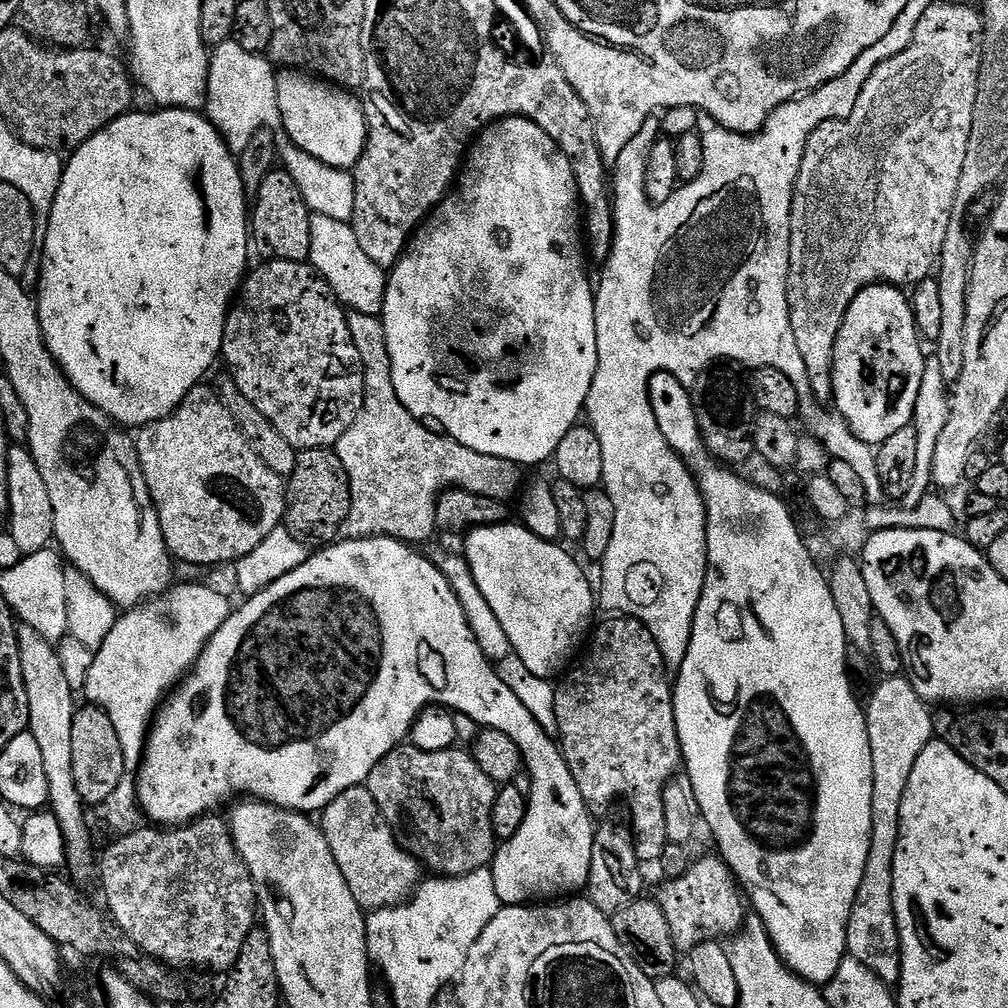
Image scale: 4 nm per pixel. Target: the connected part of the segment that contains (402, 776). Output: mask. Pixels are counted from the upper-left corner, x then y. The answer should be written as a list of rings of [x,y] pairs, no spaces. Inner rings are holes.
[[[405,742],[378,762],[369,774],[366,787],[368,793],[378,802],[380,817],[396,835],[397,842],[419,860],[429,873],[437,877],[465,876],[474,870],[482,870],[491,865],[496,857],[498,839],[494,830],[492,815],[498,785],[486,778],[482,766],[478,766],[475,755],[460,746],[446,750],[418,750],[411,742]]]

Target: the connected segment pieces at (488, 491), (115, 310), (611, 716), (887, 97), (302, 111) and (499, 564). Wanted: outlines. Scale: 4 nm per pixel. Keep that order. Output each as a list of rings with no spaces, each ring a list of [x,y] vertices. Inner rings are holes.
[[[349,311],[347,318],[354,346],[364,363],[364,405],[350,430],[334,445],[352,491],[352,505],[343,535],[350,540],[389,536],[420,546],[437,531],[436,504],[449,488],[511,501],[511,496],[513,499],[522,488],[521,465],[478,454],[447,434],[431,432],[427,423],[417,420],[402,406],[394,390],[383,319],[354,311]]]
[[[160,108],[156,112],[136,112],[129,111],[127,114],[120,116],[114,122],[110,122],[105,131],[95,132],[92,139],[84,143],[80,148],[75,149],[67,157],[64,173],[62,174],[62,182],[60,189],[56,195],[56,201],[52,207],[52,213],[48,219],[46,235],[43,237],[42,248],[44,244],[44,261],[40,264],[40,296],[38,295],[38,311],[40,314],[40,325],[42,326],[42,334],[46,346],[50,350],[50,354],[60,364],[60,368],[68,375],[68,381],[83,394],[89,402],[94,406],[98,406],[98,410],[105,412],[111,420],[115,420],[121,426],[129,426],[128,424],[136,424],[135,426],[143,426],[153,424],[156,420],[166,418],[179,404],[186,398],[186,394],[190,394],[190,390],[194,390],[196,385],[205,379],[204,375],[212,368],[215,360],[219,361],[222,356],[224,347],[224,327],[228,321],[228,310],[234,303],[234,297],[239,293],[245,279],[246,273],[249,271],[248,264],[248,248],[250,252],[250,200],[246,195],[242,174],[237,164],[237,157],[232,154],[229,141],[223,140],[220,132],[211,124],[207,115],[200,112],[191,112],[185,108]]]
[[[617,615],[608,618],[595,632],[596,629],[591,633],[584,665],[573,667],[567,673],[569,676],[555,685],[558,743],[589,809],[593,813],[604,812],[615,800],[625,800],[632,815],[630,832],[634,837],[636,855],[641,861],[656,862],[668,844],[664,788],[675,777],[672,775],[682,768],[674,680],[654,634],[642,621],[632,616]]]
[[[932,4],[920,16],[920,21],[914,24],[914,35],[912,42],[906,50],[902,50],[894,58],[890,58],[886,62],[882,62],[878,66],[878,70],[874,70],[874,74],[870,74],[870,82],[866,82],[866,86],[862,86],[862,94],[858,94],[858,106],[854,106],[854,114],[850,114],[850,118],[845,120],[827,120],[818,126],[818,130],[814,130],[814,134],[810,134],[810,142],[806,142],[806,154],[802,158],[802,166],[800,173],[796,179],[796,189],[792,195],[792,217],[790,218],[790,258],[788,259],[788,305],[790,306],[790,326],[794,326],[794,338],[798,342],[798,350],[802,353],[802,362],[806,362],[806,370],[810,378],[810,386],[812,387],[812,396],[820,402],[827,402],[833,399],[832,395],[832,371],[834,370],[834,346],[838,342],[838,334],[842,330],[842,322],[846,318],[846,310],[850,310],[850,302],[854,302],[854,298],[858,298],[858,294],[863,288],[870,284],[890,284],[893,286],[915,286],[919,280],[927,280],[933,275],[934,269],[937,267],[940,251],[946,242],[946,234],[950,226],[950,218],[952,213],[956,211],[956,195],[958,194],[958,178],[962,178],[962,165],[966,162],[966,146],[970,142],[970,130],[974,122],[974,106],[978,98],[978,78],[980,77],[980,59],[984,53],[984,18],[979,7],[971,8],[968,4]]]
[[[281,67],[276,72],[276,97],[280,111],[280,124],[288,131],[287,139],[297,144],[306,154],[318,158],[318,162],[326,162],[326,166],[355,169],[362,158],[364,147],[368,145],[368,118],[364,114],[364,104],[359,95],[353,94],[347,88],[339,88],[330,84],[311,72],[301,72],[298,68]]]
[[[509,522],[473,528],[463,540],[464,561],[474,574],[474,582],[478,582],[478,590],[482,590],[486,602],[490,602],[490,610],[494,610],[498,622],[502,622],[502,630],[506,630],[506,638],[510,638],[513,653],[522,658],[530,674],[538,674],[538,678],[551,681],[559,668],[567,669],[573,663],[572,655],[579,650],[580,643],[582,648],[589,635],[588,619],[592,611],[598,608],[594,584],[592,588],[587,574],[580,569],[578,561],[572,560],[566,549],[559,548],[559,543],[540,540],[523,523]]]

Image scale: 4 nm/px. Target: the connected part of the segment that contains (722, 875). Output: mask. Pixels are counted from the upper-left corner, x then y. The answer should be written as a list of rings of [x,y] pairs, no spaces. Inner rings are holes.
[[[711,855],[697,864],[695,861],[686,874],[673,880],[665,879],[660,893],[654,896],[656,903],[662,906],[666,920],[670,922],[670,932],[677,949],[684,954],[692,952],[694,946],[702,942],[723,941],[731,937],[746,920],[746,897],[736,877],[732,875],[727,862],[720,859],[719,855]]]

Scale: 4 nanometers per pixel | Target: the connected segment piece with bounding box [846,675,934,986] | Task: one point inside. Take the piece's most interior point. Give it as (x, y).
(899, 722)

